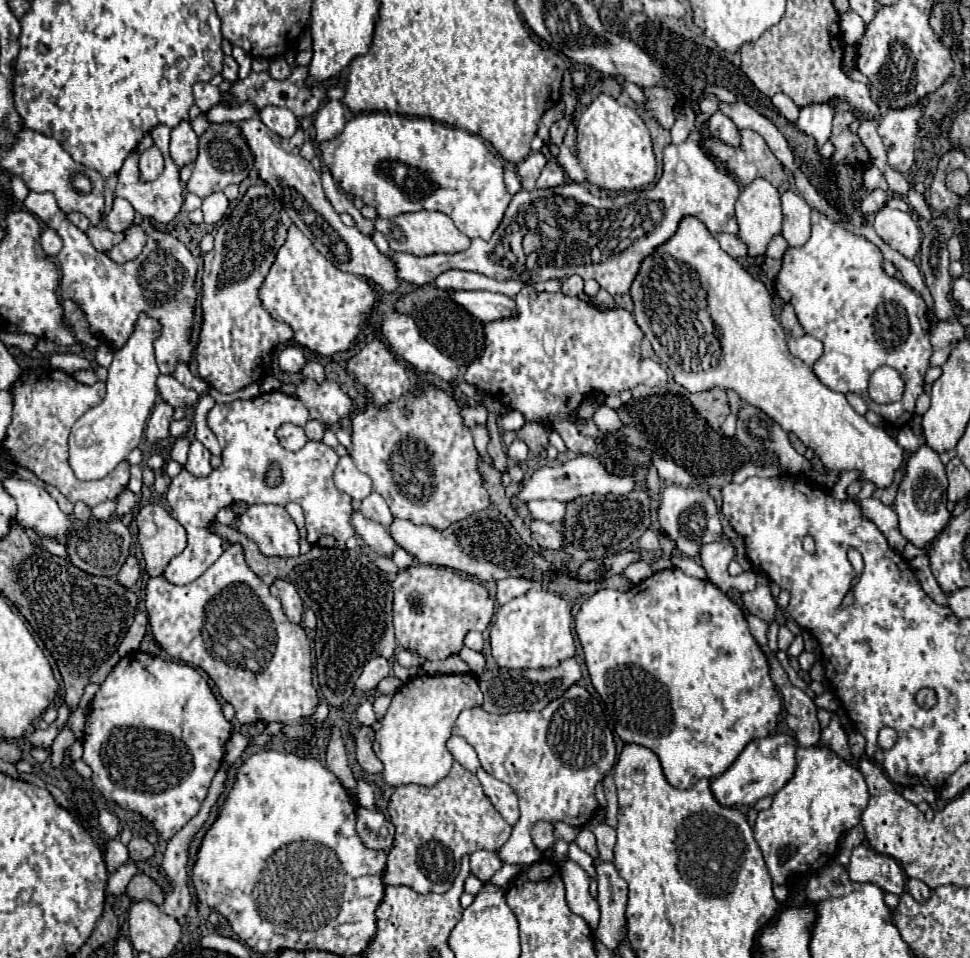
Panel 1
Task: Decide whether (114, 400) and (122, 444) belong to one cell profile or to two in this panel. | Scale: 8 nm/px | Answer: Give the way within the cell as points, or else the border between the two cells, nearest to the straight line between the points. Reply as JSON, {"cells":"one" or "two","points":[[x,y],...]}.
{"cells":"one","points":[[122,422]]}

